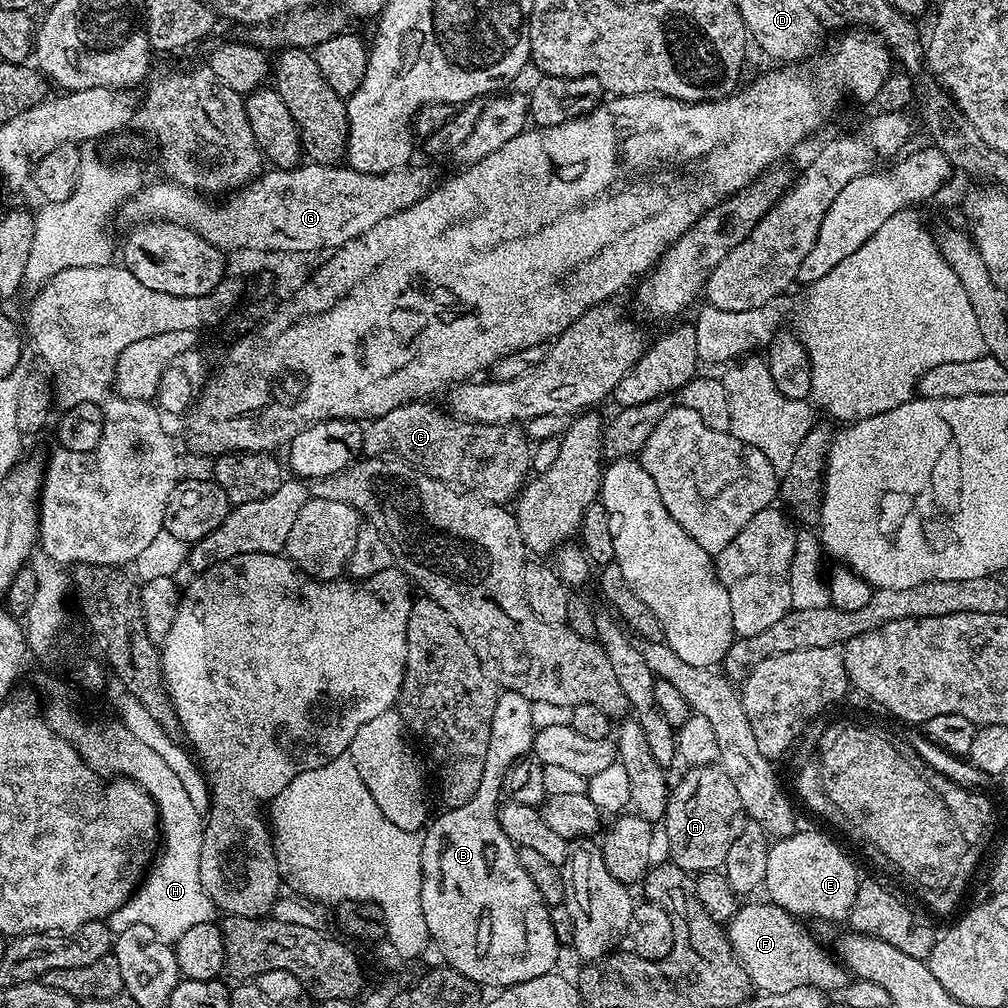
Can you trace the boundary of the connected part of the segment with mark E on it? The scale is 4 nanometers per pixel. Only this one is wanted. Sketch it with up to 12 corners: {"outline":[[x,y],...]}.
{"outline":[[826,833],[769,847],[762,888],[791,916],[844,922],[861,879]]}

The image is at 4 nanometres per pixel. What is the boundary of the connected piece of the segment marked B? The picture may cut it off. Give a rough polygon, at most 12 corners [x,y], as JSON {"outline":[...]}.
{"outline":[[497,695],[474,798],[422,832],[420,901],[491,990],[553,971],[549,905],[498,811],[532,701]]}

